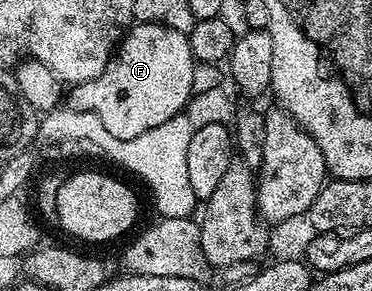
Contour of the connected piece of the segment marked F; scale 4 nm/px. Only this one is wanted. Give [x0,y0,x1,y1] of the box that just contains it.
[66,22,196,142]

